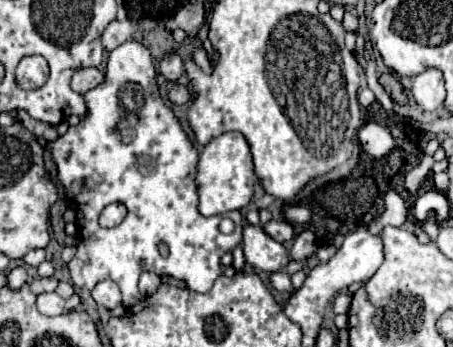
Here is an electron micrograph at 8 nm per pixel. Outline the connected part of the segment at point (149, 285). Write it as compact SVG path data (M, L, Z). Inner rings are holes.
M146 272L140 276L140 294L142 296L150 296L158 286L160 286L160 276L158 274L152 274L152 272Z

